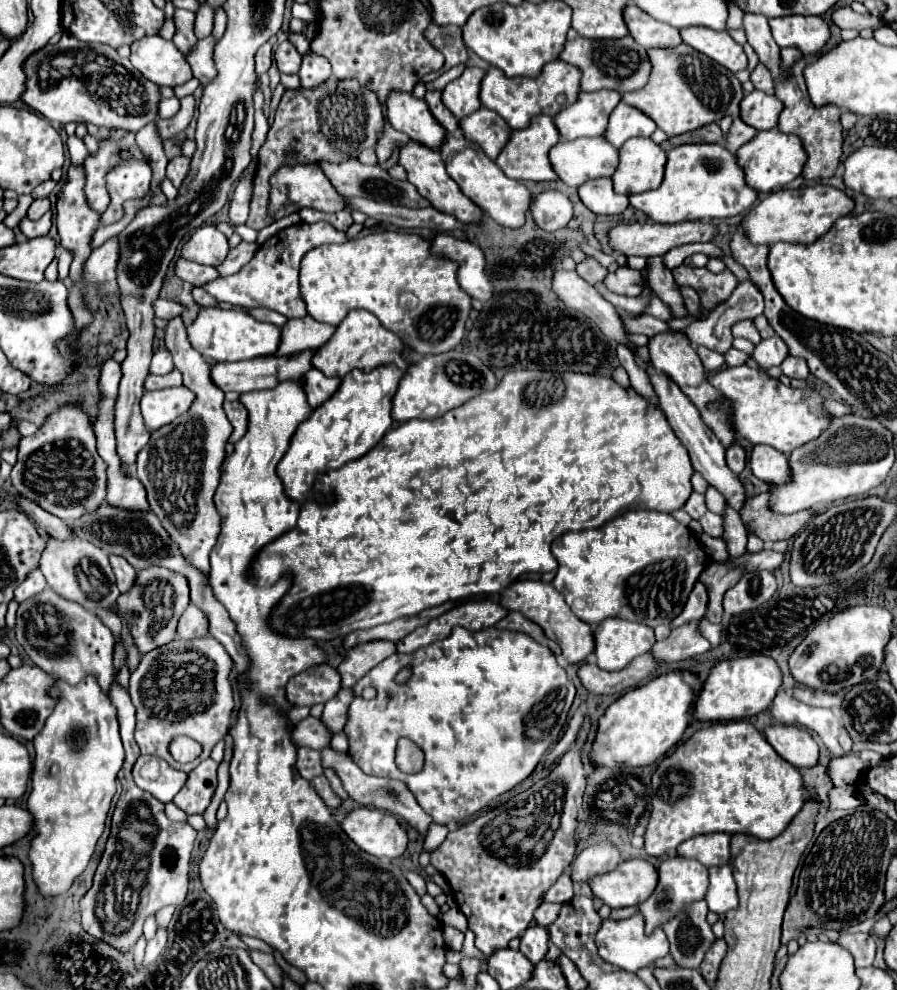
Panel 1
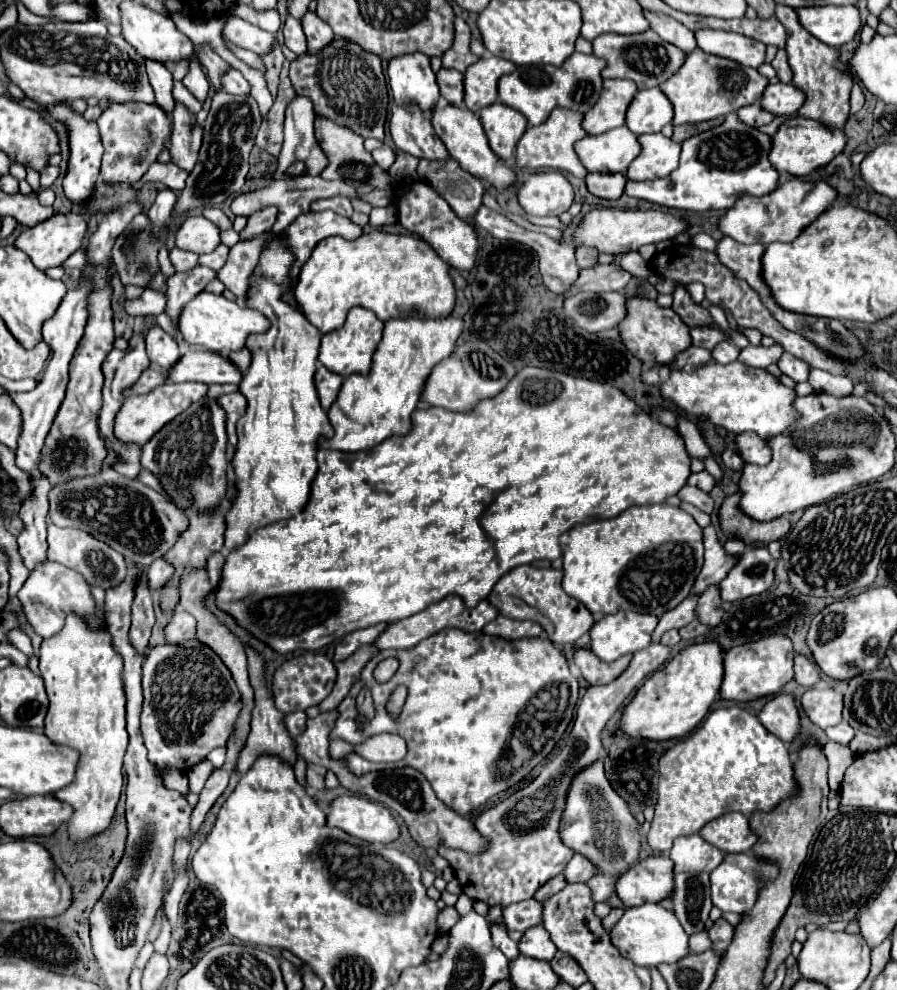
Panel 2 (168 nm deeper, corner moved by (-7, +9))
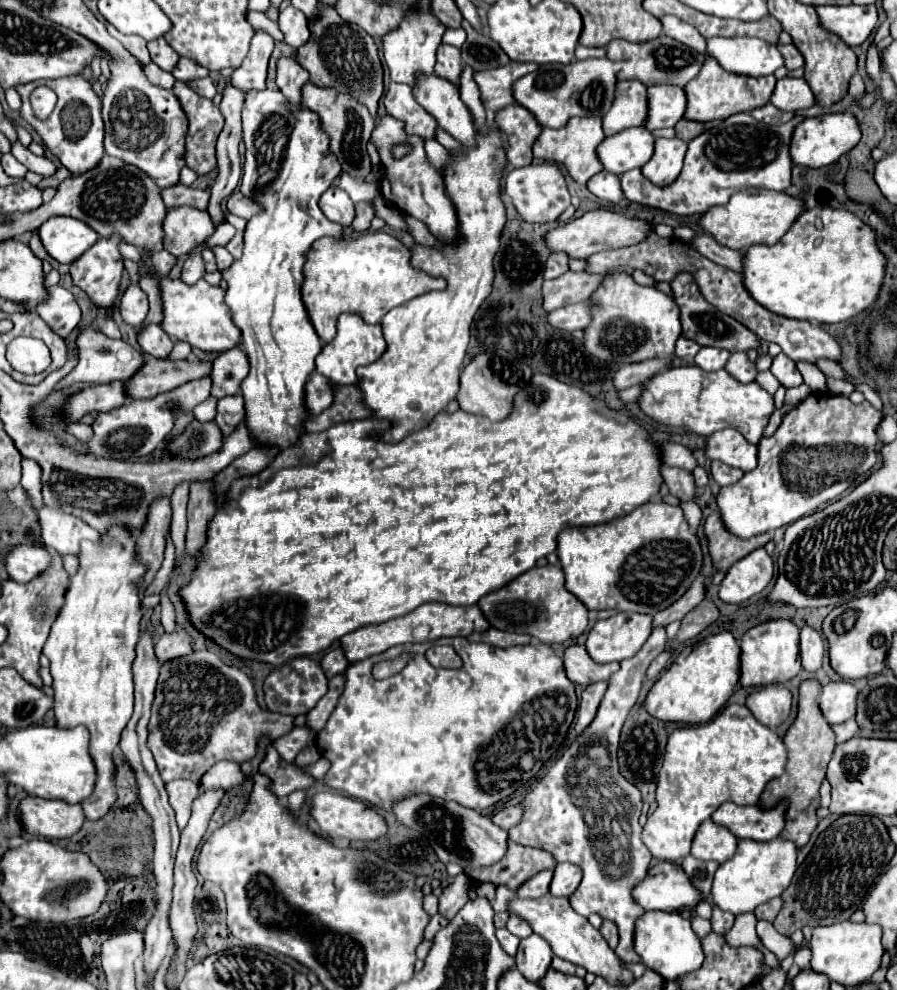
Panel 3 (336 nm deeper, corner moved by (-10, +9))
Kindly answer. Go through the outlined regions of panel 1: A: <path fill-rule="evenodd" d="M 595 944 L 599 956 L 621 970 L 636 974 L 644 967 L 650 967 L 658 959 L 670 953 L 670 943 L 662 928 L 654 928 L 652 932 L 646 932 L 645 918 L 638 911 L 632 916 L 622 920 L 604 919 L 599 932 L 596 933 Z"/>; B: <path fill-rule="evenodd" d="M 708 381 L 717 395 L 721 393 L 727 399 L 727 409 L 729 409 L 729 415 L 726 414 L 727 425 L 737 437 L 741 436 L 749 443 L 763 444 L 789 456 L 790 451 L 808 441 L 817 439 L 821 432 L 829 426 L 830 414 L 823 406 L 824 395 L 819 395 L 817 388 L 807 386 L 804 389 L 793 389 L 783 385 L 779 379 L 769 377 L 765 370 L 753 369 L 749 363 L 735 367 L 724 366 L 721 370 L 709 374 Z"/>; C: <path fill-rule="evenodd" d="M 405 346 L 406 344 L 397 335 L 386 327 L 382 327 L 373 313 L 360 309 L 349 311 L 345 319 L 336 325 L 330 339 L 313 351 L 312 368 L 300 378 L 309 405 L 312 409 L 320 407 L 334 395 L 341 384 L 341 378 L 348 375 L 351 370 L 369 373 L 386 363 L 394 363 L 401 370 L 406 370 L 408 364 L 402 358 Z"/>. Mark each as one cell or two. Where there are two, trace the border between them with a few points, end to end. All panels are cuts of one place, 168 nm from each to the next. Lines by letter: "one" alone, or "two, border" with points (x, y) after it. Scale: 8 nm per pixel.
A: one
B: one
C: two, border (312, 368), (317, 368), (326, 376), (337, 376), (340, 378)

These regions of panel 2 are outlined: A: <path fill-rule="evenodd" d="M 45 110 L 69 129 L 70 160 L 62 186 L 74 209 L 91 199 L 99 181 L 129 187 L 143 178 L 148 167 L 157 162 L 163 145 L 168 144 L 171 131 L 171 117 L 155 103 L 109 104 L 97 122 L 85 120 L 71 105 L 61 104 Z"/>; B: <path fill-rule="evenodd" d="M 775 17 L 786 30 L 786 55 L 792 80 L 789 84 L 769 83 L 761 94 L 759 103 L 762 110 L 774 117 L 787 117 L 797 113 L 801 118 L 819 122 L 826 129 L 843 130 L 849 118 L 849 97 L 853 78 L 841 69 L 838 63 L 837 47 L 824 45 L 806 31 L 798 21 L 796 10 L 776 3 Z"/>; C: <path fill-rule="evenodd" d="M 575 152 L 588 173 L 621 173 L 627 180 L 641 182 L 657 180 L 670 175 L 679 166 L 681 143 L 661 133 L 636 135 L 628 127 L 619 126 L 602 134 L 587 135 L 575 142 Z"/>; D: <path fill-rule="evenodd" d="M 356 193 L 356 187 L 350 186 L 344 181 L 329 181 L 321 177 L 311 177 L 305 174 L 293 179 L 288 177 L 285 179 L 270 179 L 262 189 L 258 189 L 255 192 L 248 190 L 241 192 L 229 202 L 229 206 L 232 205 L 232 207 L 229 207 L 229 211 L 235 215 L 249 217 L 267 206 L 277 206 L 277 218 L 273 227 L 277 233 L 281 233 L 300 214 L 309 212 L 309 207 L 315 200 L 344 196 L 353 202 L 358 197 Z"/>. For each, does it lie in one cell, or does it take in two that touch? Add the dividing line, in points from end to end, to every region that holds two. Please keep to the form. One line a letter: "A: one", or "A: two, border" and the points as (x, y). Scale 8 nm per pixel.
A: two, border (97, 122), (102, 147), (100, 169), (98, 172), (99, 180)
B: two, border (790, 83), (804, 96), (797, 112)
C: two, border (637, 135), (636, 138), (640, 149), (637, 156), (624, 170), (625, 173)
D: one

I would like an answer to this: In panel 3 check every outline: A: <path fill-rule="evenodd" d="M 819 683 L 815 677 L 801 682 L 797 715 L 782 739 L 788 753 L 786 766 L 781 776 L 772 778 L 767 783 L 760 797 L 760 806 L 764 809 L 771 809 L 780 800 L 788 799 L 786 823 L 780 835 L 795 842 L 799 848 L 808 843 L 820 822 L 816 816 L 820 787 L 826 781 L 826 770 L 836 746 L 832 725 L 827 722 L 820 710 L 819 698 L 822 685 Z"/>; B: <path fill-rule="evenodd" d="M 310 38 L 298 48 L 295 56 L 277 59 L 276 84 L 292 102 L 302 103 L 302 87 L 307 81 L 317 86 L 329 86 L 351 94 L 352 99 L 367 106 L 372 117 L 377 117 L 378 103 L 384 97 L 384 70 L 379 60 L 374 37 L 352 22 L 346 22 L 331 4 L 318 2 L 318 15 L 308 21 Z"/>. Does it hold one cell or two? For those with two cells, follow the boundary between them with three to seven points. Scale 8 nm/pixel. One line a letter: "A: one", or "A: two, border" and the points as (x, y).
A: one
B: two, border (295, 56), (296, 60), (309, 74), (309, 79)

